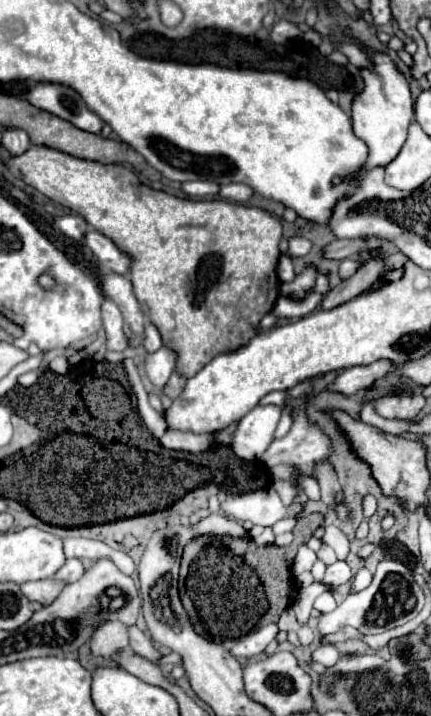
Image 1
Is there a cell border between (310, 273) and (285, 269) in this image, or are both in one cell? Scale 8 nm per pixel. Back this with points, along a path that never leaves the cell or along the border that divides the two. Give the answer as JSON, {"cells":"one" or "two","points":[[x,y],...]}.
{"cells":"two","points":[[281,282],[291,283],[291,281],[293,281],[293,279],[295,279],[295,277],[297,276],[297,273]]}

